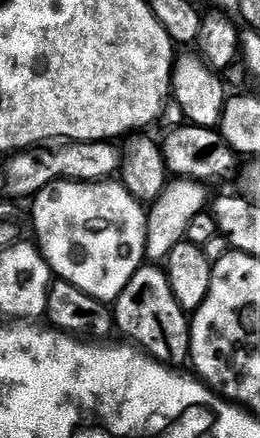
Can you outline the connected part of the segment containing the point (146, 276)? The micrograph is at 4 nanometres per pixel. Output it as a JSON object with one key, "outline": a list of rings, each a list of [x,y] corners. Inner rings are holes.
{"outline":[[[143,265],[127,281],[127,289],[115,300],[115,327],[142,348],[145,354],[157,359],[160,363],[181,365],[189,359],[189,325],[190,316],[175,301],[171,291],[171,281],[164,270],[157,265]],[[153,266],[153,267],[149,267]]]}

